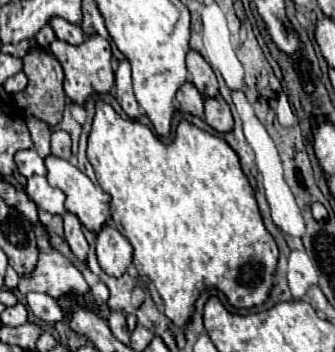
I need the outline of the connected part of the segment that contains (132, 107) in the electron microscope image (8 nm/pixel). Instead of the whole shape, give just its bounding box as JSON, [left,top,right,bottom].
[115,60,143,120]

